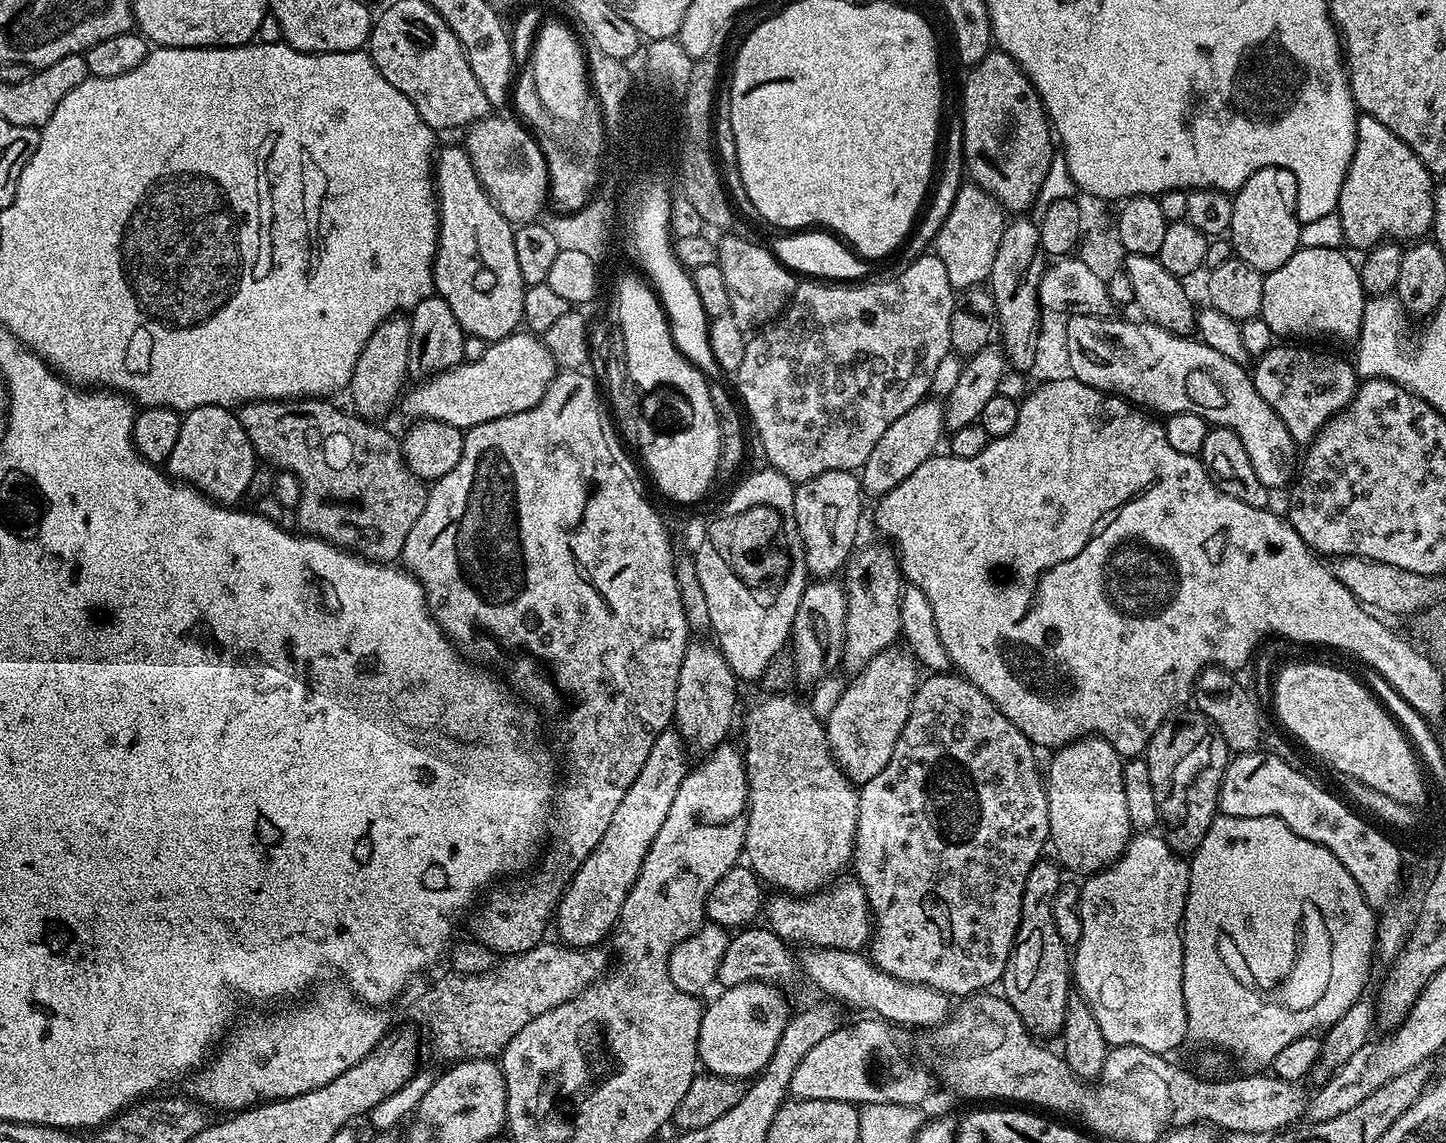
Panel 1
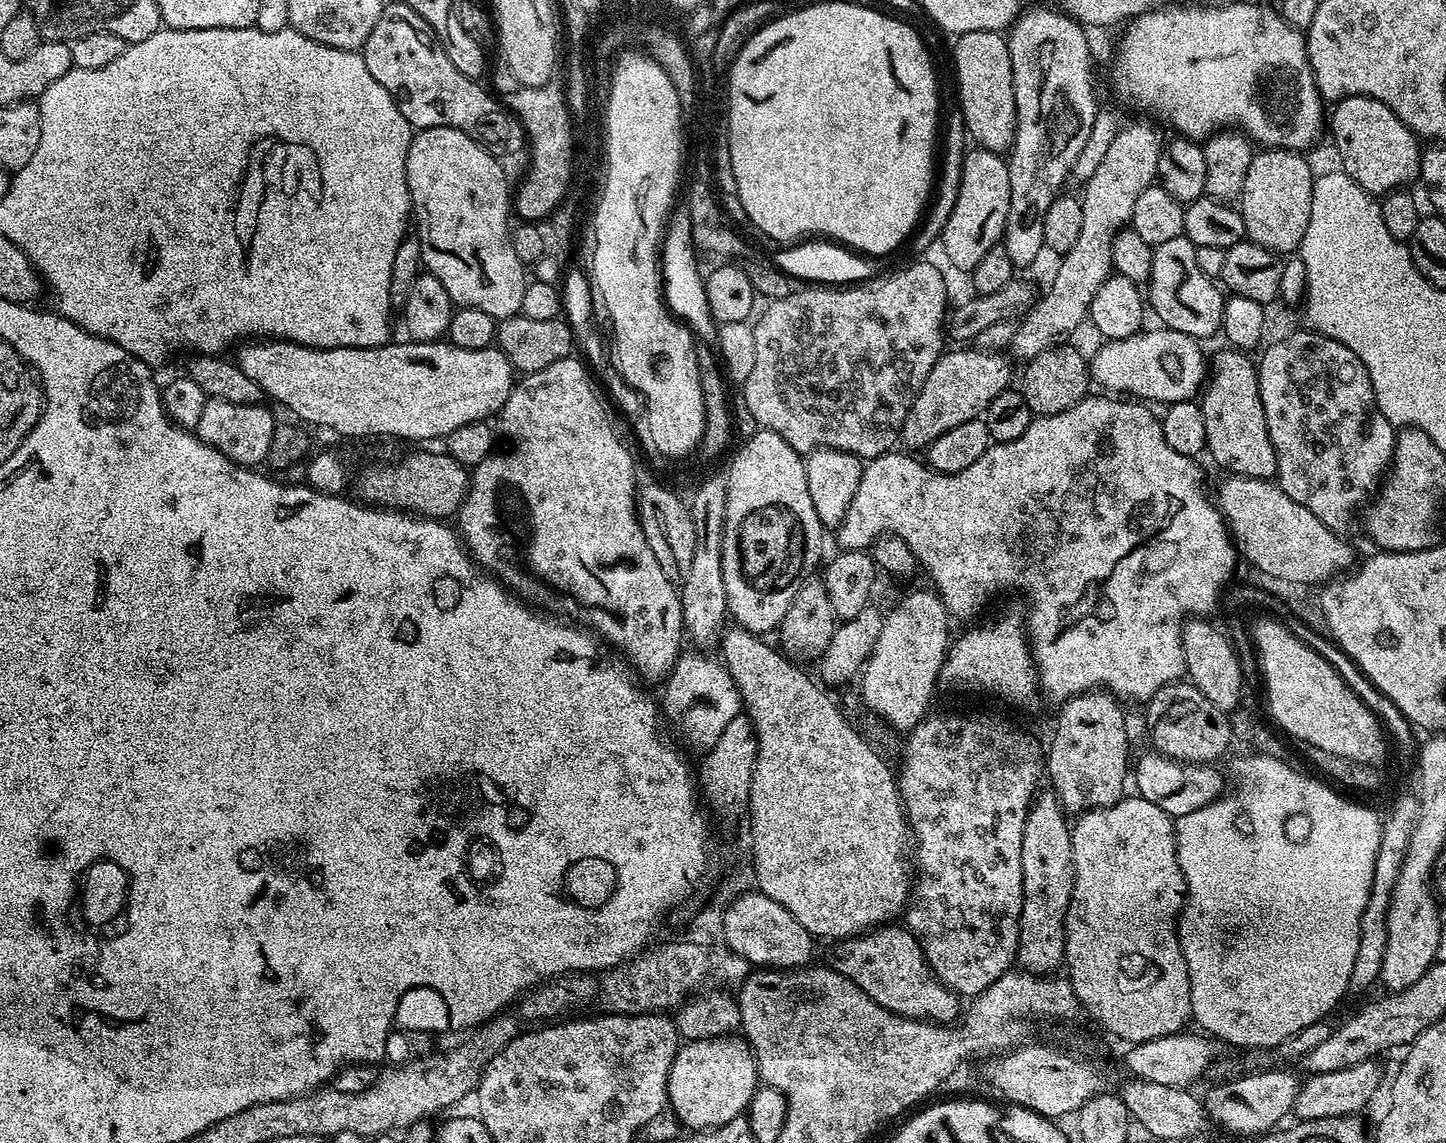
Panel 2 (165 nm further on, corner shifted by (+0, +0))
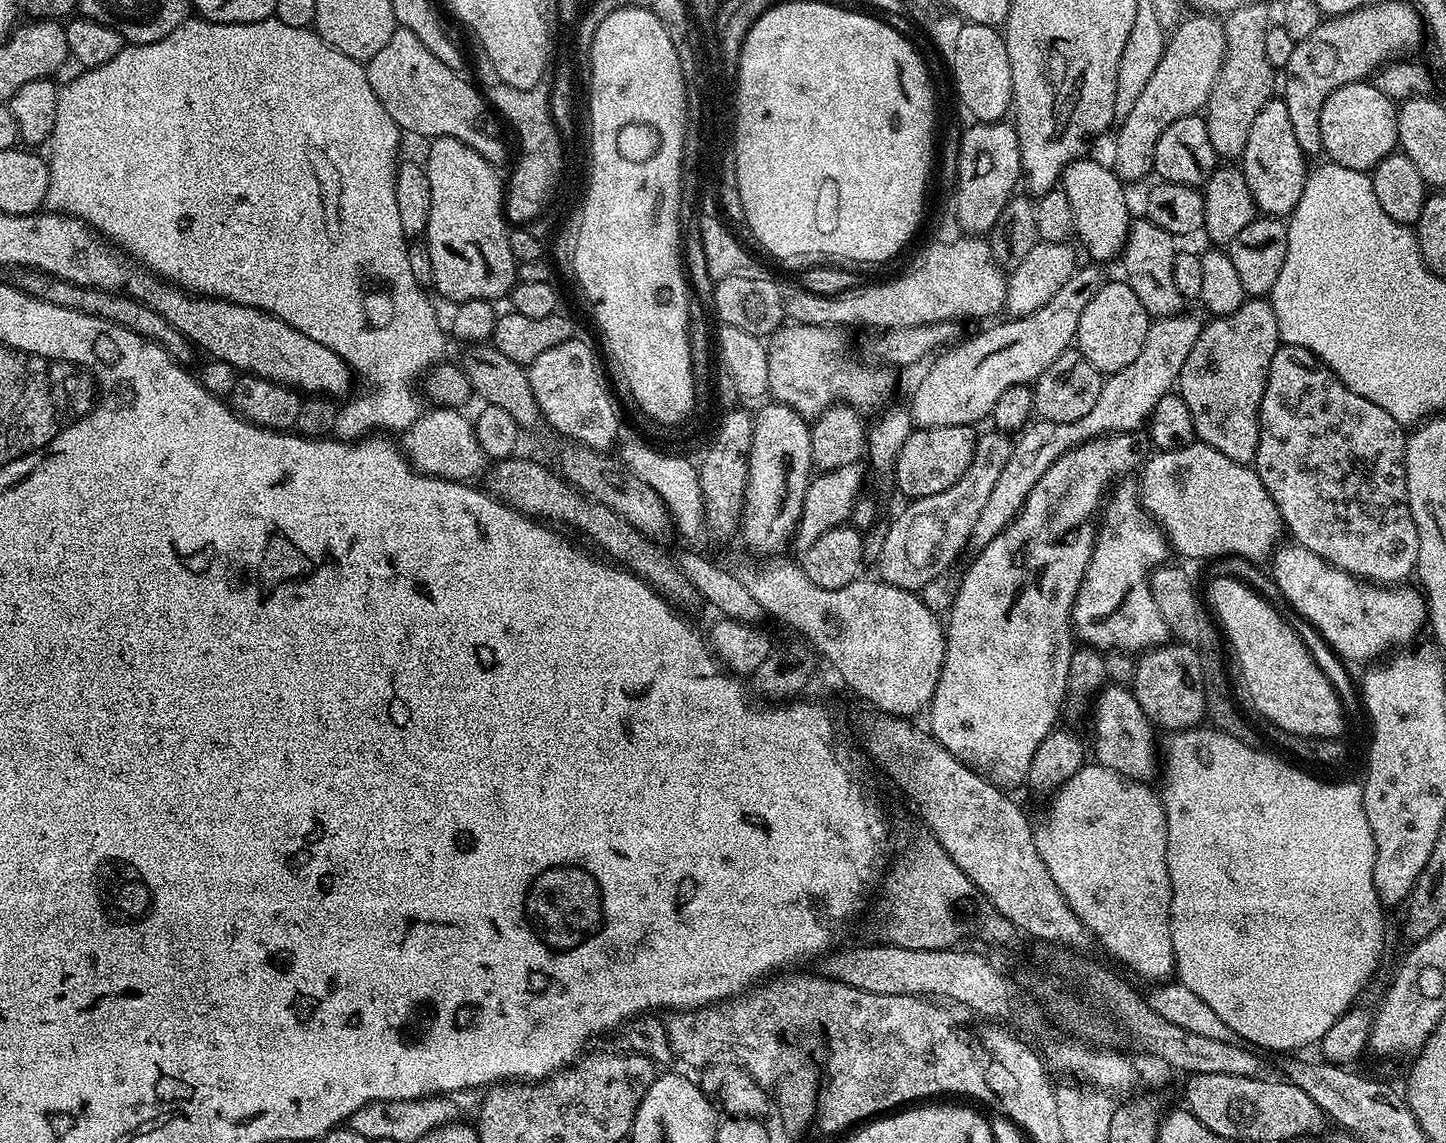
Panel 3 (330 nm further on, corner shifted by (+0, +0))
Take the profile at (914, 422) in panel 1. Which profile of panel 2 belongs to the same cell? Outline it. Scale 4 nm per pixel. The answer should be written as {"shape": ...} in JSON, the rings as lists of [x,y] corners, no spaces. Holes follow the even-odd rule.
{"shape":[[[975,346],[957,348],[960,348],[957,352],[948,350],[941,354],[938,362],[934,362],[934,370],[926,374],[926,382],[922,382],[900,428],[900,440],[905,449],[927,449],[928,444],[946,434],[946,430],[954,430],[954,426],[962,426],[962,422],[977,419],[984,407],[1002,389],[1009,387],[1012,368],[1004,352],[982,352]]]}

